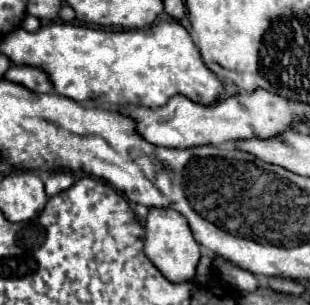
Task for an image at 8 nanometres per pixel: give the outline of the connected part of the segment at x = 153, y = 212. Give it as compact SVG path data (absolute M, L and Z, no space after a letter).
M150 208L146 218L146 240L144 252L148 260L170 280L170 282L186 282L196 276L196 266L200 262L200 244L194 240L188 220L176 212L174 208Z

